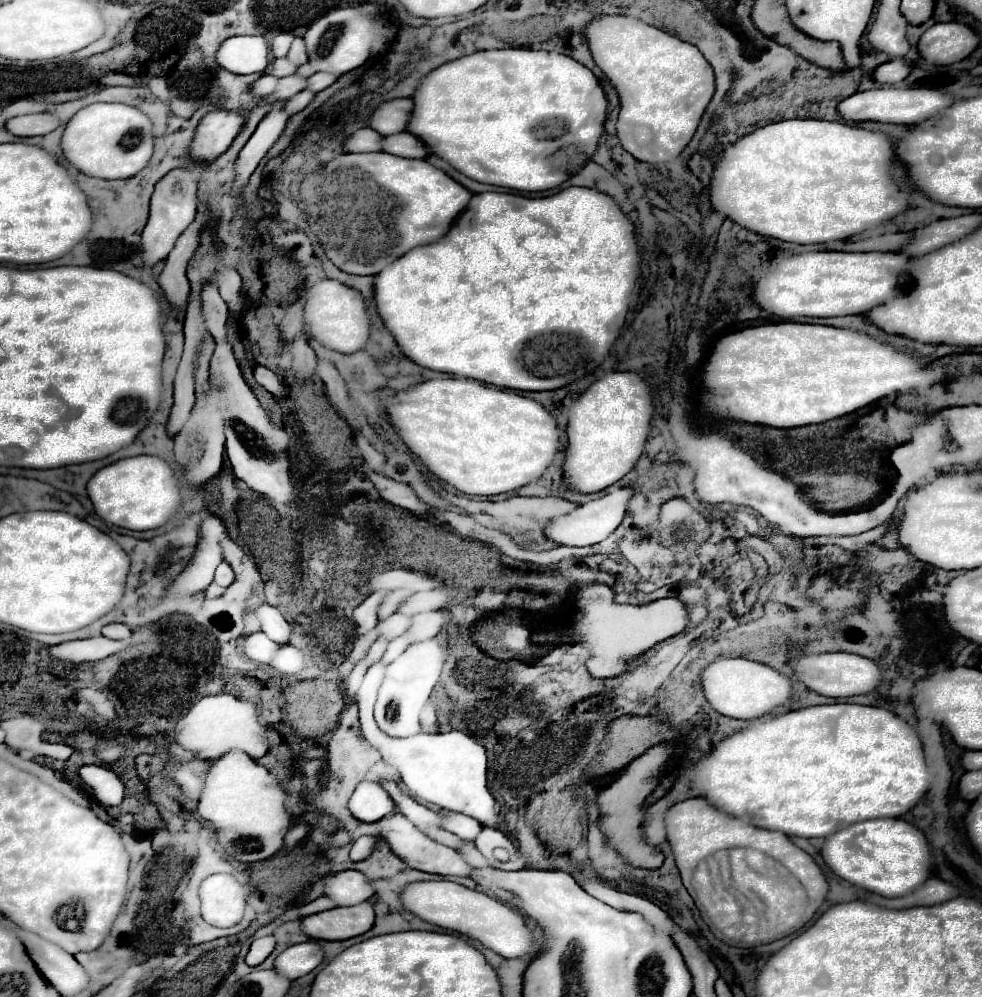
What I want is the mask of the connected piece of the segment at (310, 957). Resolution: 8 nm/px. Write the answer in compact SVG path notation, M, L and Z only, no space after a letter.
M305 941L299 945L287 947L275 957L273 969L285 979L293 981L311 973L323 961L323 949L317 941Z

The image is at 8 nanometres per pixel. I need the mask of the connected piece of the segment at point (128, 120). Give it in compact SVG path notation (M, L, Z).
M93 103L79 109L61 137L65 159L89 177L127 179L141 171L153 155L151 121L139 109L123 103Z

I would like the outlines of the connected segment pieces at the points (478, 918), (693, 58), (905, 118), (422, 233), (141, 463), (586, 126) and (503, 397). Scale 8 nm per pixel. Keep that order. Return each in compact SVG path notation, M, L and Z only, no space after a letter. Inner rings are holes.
M415 881L405 885L399 897L403 907L415 917L431 925L477 939L501 957L535 957L539 951L539 945L535 947L533 943L535 933L529 929L525 915L485 893L467 889L453 881Z
M629 15L593 17L583 29L583 37L593 55L595 65L609 77L611 85L619 95L619 119L615 129L623 149L629 151L635 159L647 163L665 163L679 157L679 153L691 141L703 111L715 93L713 69L705 61L701 51L695 45L681 41L679 37L663 29L645 25L645 21Z
M881 87L881 89L871 89L863 93L853 93L851 97L843 99L837 105L839 115L845 121L861 123L861 121L879 121L879 123L903 123L903 125L913 125L921 123L929 117L933 117L937 111L949 107L949 103L955 103L957 99L945 95L943 91L937 89L901 89L901 87Z
M343 153L305 175L299 195L307 209L309 229L317 235L327 259L351 275L375 275L413 247L445 235L471 199L471 191L425 159L405 159L389 153Z
M151 455L121 459L99 469L87 483L87 495L103 521L131 531L147 531L165 525L179 511L181 503L179 483L171 467Z
M491 49L491 51L475 51L471 55L459 57L455 61L443 63L437 69L433 69L431 73L427 73L421 83L417 85L415 93L413 93L413 111L411 111L411 119L407 123L407 131L413 133L417 139L421 139L429 153L441 157L443 161L447 161L449 165L453 165L457 171L461 171L463 175L481 181L481 183L489 183L489 185L497 185L497 187L505 187L505 189L515 189L515 191L547 191L547 189L555 189L559 187L563 181L567 181L569 177L573 177L579 167L583 167L595 153L597 143L601 133L605 131L605 111L607 111L607 99L603 93L603 87L599 85L597 77L579 61L555 53L555 51L531 51L531 49Z
M431 379L431 381L423 381L423 383L417 383L409 389L405 389L401 393L401 397L397 401L393 401L389 407L387 407L387 417L389 417L389 423L395 427L397 435L401 437L401 441L409 447L411 453L417 455L417 459L439 479L443 479L445 483L453 485L457 491L465 493L465 495L499 495L499 493L507 493L507 491L513 491L517 487L523 487L535 479L539 479L543 475L543 471L551 465L551 463L559 463L563 461L563 445L561 445L561 439L559 439L559 433L557 433L557 425L555 425L555 419L533 399L527 399L527 397L521 397L521 395L515 395L515 393L509 393L509 391L497 391L497 389L491 389L491 387L483 387L479 385L479 381L469 381L469 379Z

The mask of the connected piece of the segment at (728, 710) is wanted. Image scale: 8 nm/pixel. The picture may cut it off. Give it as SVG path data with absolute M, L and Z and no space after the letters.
M719 659L701 671L701 687L709 705L725 717L757 719L767 715L777 705L783 705L791 695L791 679L775 669L749 659Z

